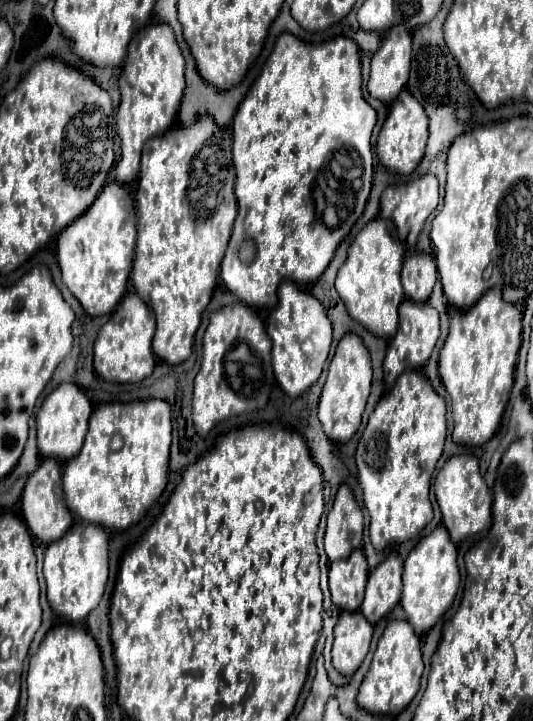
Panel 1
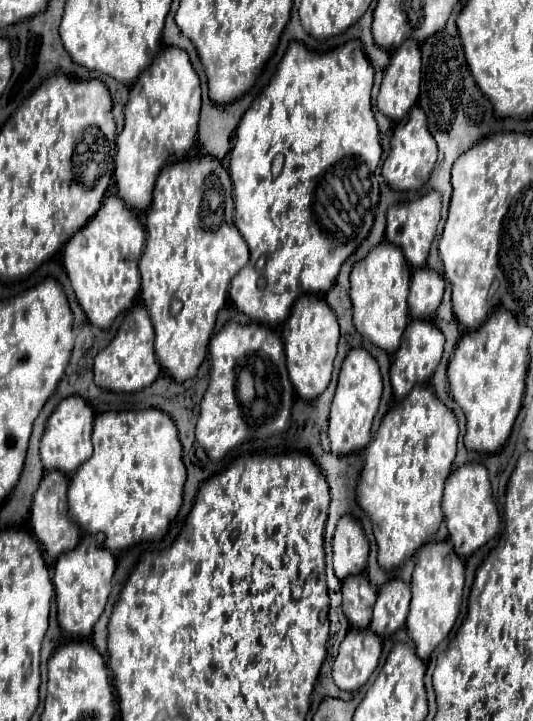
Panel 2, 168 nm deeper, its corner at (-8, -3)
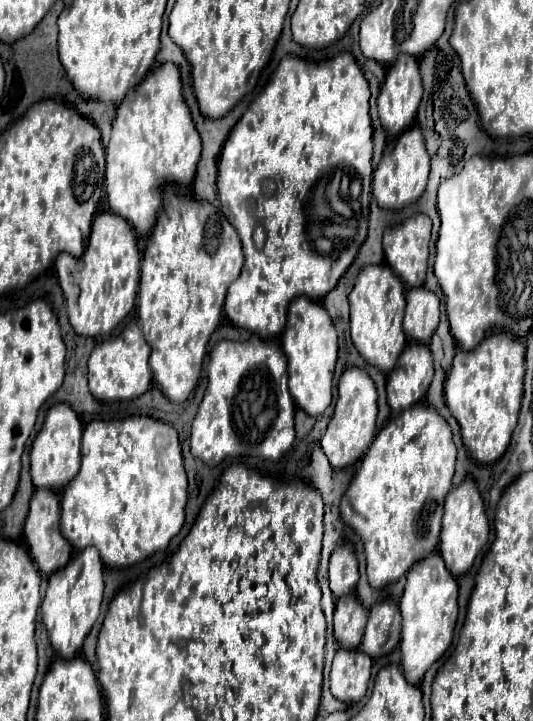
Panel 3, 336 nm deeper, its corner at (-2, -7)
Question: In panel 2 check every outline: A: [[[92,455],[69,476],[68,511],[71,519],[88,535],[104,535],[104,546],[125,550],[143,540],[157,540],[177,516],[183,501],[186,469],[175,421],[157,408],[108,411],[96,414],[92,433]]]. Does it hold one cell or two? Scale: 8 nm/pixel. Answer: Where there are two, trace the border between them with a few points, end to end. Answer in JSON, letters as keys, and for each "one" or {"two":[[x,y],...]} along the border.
{"A":"one"}

